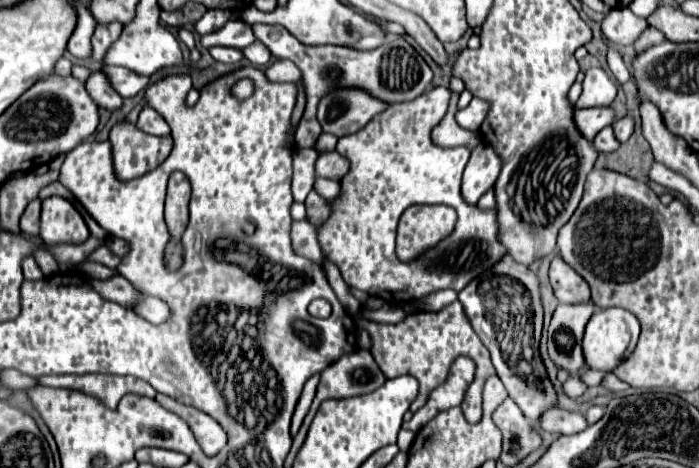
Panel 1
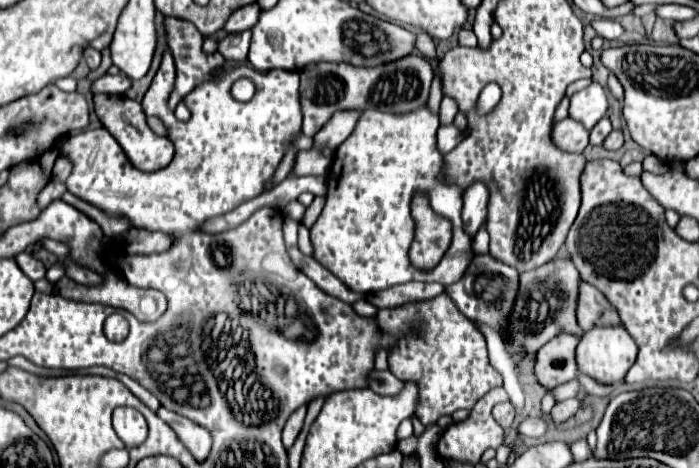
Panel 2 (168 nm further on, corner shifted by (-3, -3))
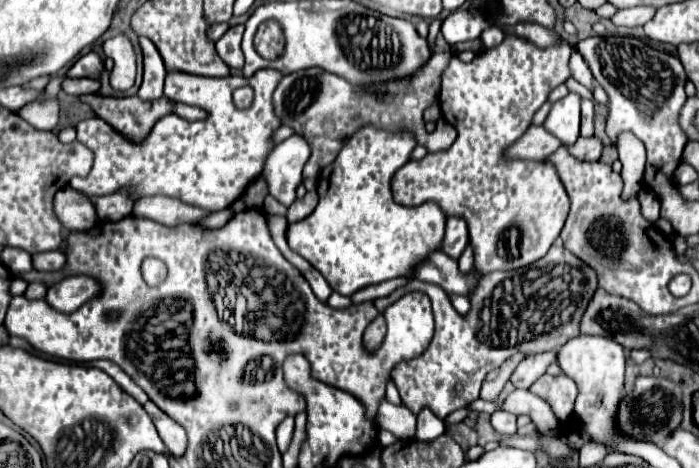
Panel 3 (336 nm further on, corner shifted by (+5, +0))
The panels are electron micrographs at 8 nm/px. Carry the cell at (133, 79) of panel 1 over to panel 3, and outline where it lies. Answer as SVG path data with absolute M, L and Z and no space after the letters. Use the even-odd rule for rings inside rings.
M67 79L63 81L63 91L69 95L85 95L85 93L97 93L101 89L99 79Z

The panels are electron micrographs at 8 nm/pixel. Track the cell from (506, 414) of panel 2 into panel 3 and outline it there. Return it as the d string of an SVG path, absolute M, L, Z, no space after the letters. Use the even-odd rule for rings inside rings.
M517 353L517 355L513 355L511 359L507 359L501 367L493 369L493 371L485 377L485 381L483 381L481 399L485 399L485 401L497 401L497 397L499 397L501 389L505 387L505 383L509 381L509 377L513 375L513 371L515 371L517 363L519 363L523 357L525 357L523 353Z

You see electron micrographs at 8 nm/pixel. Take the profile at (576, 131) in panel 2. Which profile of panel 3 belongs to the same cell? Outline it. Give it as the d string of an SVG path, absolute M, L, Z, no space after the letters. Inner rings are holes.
M531 125L531 129L519 139L519 145L511 149L511 159L547 159L561 145L563 143L543 125Z

